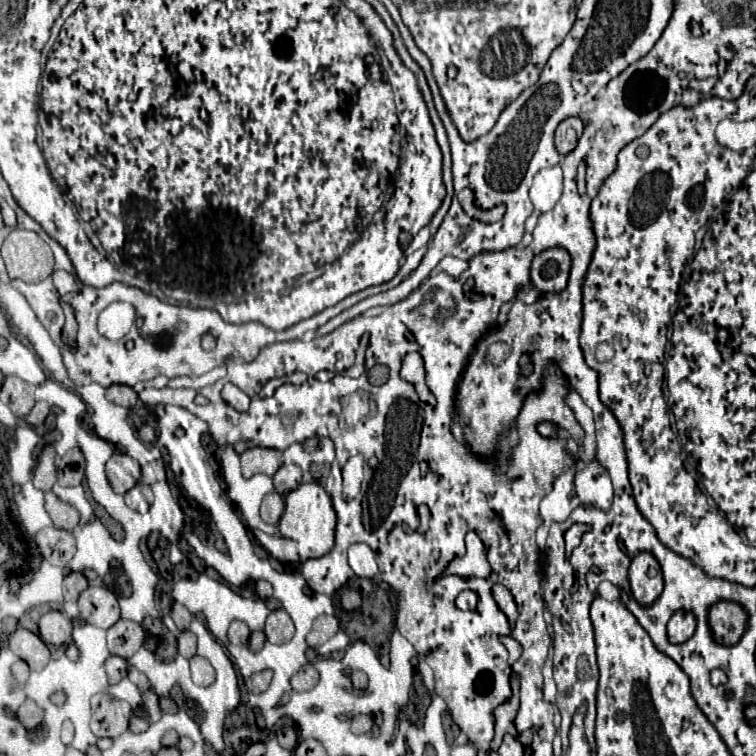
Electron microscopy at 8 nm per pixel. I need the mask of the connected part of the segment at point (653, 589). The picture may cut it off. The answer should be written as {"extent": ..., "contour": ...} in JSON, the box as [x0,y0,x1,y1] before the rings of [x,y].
{"extent":[628,552,664,606],"contour":[[[642,552],[632,558],[628,578],[630,578],[632,596],[636,598],[636,602],[640,606],[654,604],[664,588],[660,566],[658,566],[656,558],[648,552]]]}

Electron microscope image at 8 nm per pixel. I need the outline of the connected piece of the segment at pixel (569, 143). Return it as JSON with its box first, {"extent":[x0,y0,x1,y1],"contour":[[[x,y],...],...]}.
{"extent":[556,118,582,154],"contour":[[[580,118],[562,120],[556,128],[556,148],[558,148],[558,152],[560,154],[572,152],[580,134],[582,134],[582,120]]]}

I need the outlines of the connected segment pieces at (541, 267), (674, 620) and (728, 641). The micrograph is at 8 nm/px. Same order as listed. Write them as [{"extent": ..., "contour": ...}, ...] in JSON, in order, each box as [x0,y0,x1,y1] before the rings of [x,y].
[{"extent":[530,248,570,292],"contour":[[[550,248],[534,256],[530,268],[532,286],[542,292],[560,292],[566,288],[570,272],[570,256],[562,248]]]},{"extent":[668,610,696,644],"contour":[[[680,610],[668,622],[668,640],[672,644],[682,644],[694,634],[694,628],[696,628],[694,614]]]},{"extent":[708,600,746,646],"contour":[[[720,600],[708,610],[708,626],[712,636],[722,646],[734,646],[746,630],[746,612],[736,602]]]}]

